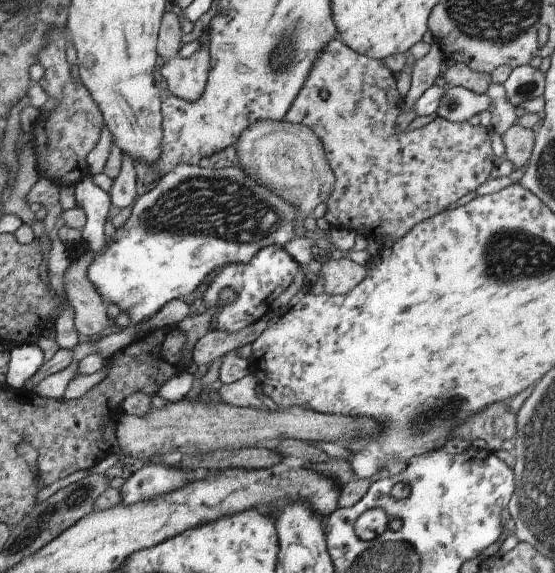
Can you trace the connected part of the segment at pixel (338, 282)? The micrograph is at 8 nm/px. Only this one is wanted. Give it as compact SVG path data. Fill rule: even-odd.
M346 258L323 259L318 273L323 277L323 292L330 295L348 293L366 277L366 266L361 266Z

